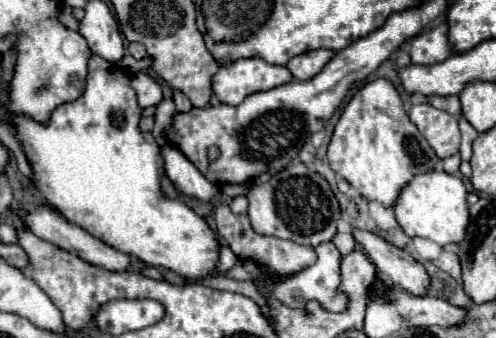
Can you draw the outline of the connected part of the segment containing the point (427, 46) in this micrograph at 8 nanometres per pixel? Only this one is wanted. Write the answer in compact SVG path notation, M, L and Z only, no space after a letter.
M447 22L431 28L429 32L421 32L409 42L409 54L413 64L437 64L443 62L451 54L451 46L447 40Z

